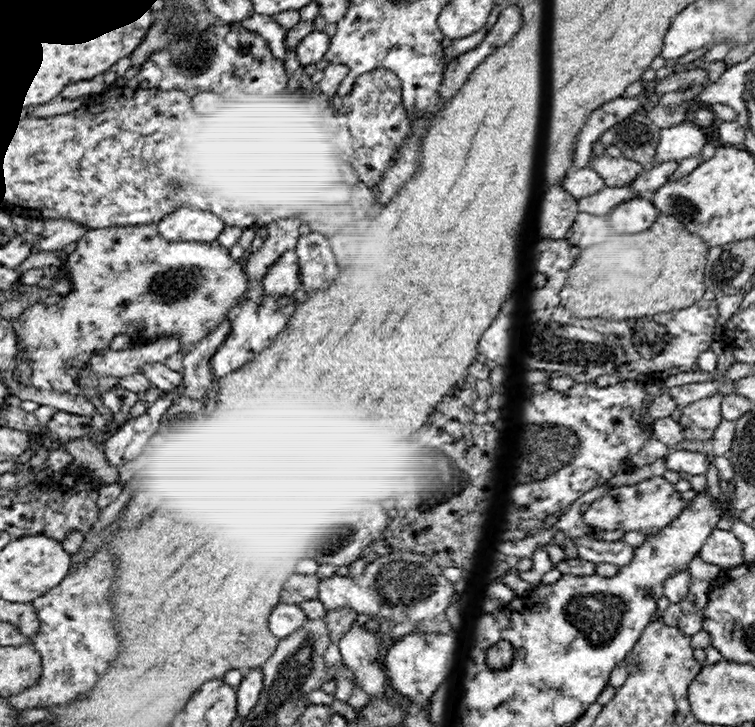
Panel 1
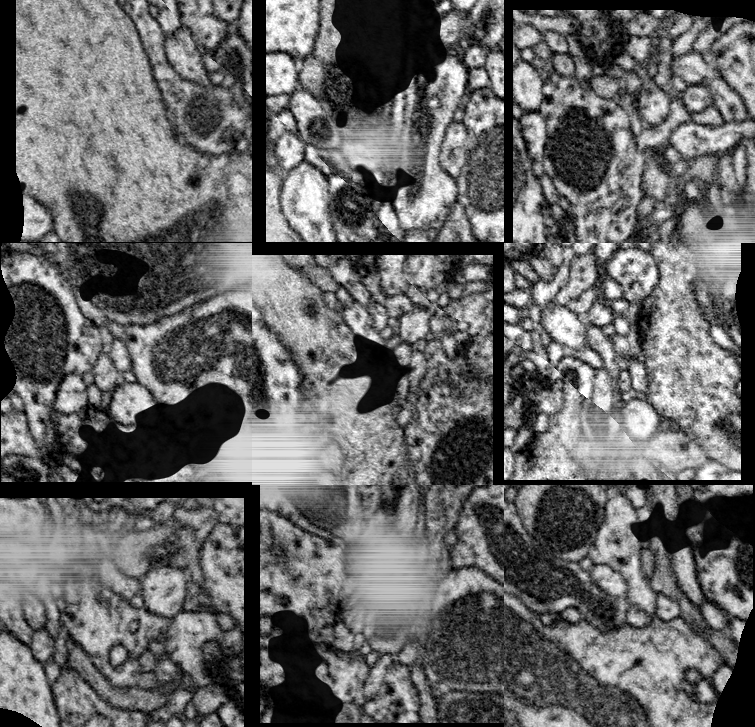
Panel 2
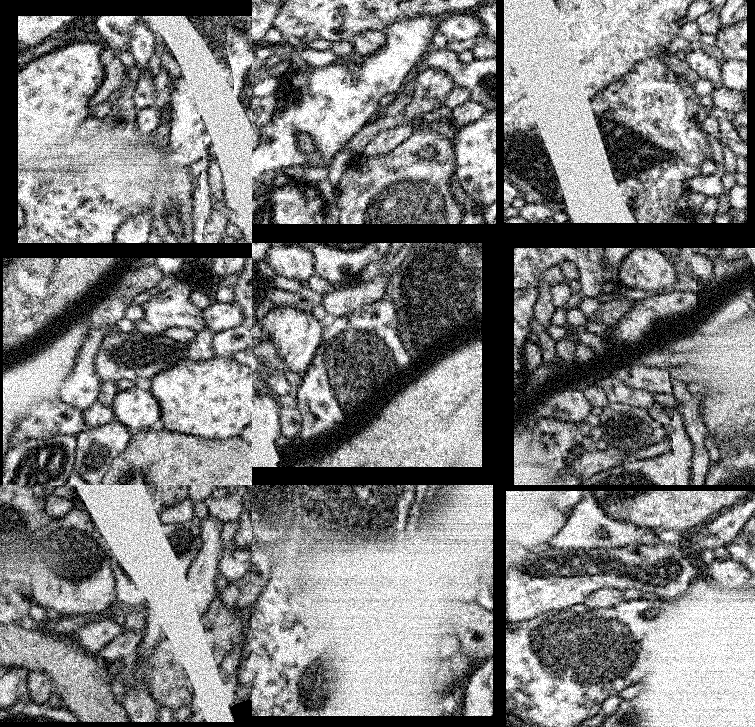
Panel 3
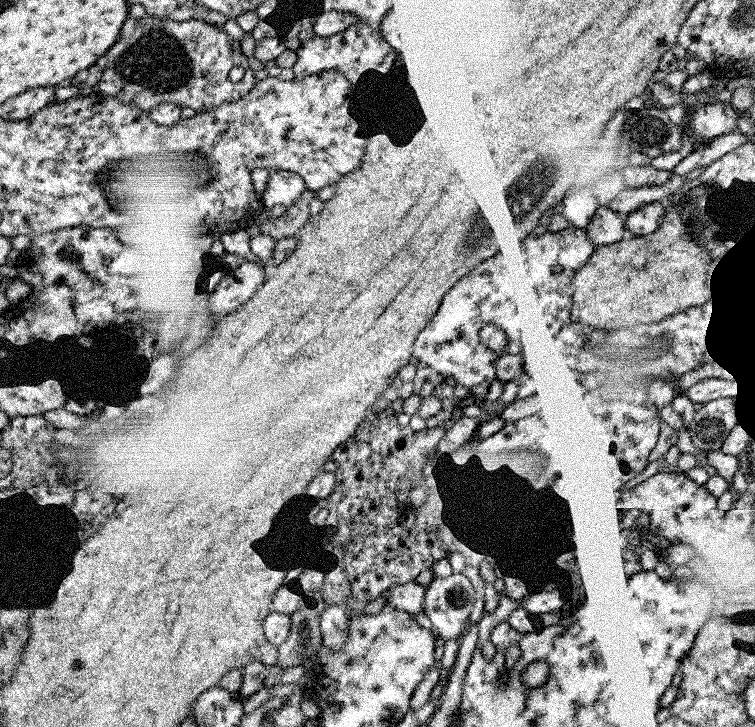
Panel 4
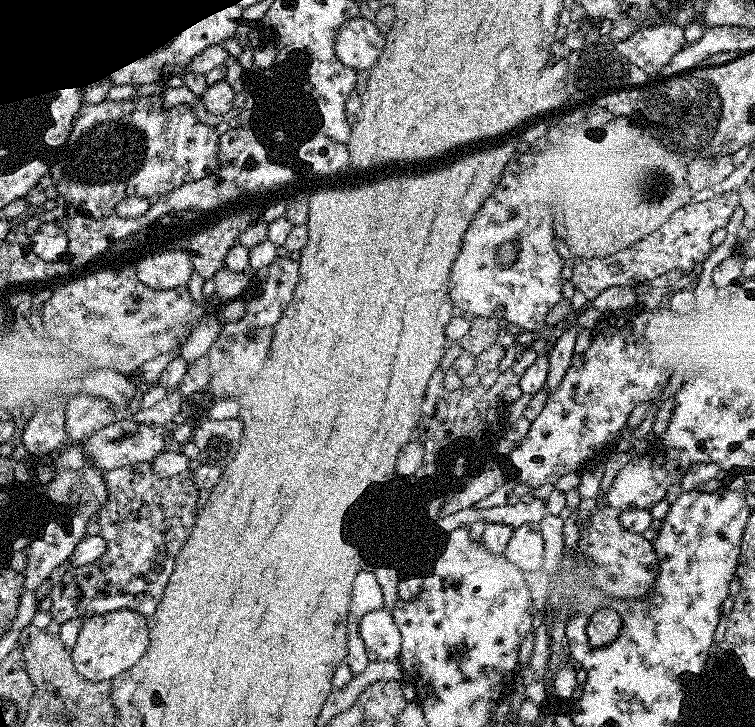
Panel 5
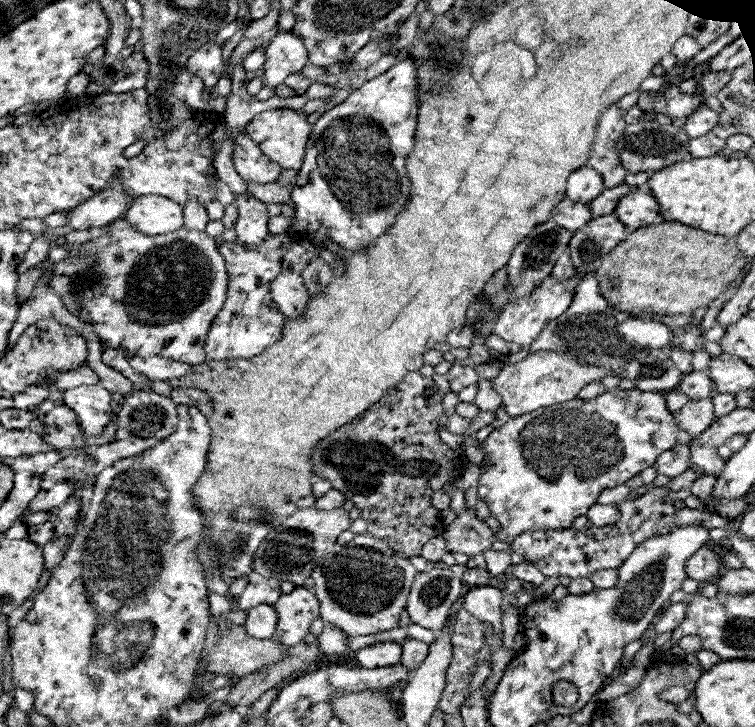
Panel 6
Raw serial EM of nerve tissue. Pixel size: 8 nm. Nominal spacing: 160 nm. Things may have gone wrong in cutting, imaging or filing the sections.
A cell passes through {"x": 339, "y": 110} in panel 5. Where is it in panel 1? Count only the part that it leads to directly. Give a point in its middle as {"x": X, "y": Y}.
{"x": 391, "y": 26}

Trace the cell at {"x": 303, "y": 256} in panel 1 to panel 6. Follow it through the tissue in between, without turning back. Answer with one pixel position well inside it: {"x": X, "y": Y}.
{"x": 292, "y": 295}

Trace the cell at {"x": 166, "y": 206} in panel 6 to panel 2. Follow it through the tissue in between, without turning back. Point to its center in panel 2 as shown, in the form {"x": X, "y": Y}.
{"x": 164, "y": 587}

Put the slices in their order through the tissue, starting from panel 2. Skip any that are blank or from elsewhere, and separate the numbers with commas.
2, 3, 6, 1, 4, 5

